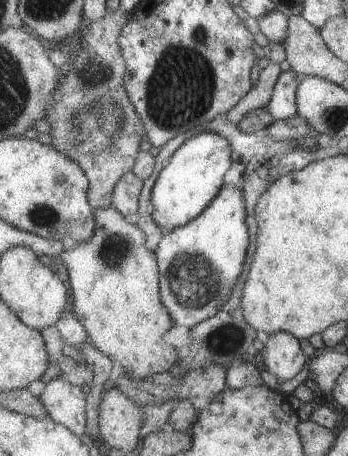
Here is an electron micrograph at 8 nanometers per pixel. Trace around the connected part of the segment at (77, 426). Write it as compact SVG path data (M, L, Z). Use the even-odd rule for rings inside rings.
M55 377L45 384L40 395L48 413L54 421L67 426L78 435L87 428L87 396L80 386Z

